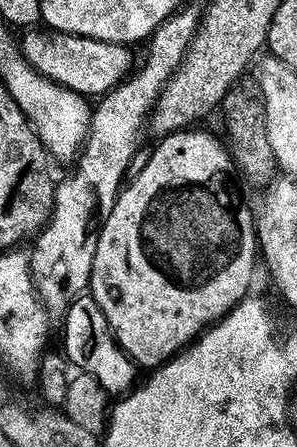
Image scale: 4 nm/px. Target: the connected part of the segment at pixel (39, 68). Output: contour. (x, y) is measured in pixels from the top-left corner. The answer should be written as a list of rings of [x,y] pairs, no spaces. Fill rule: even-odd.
[[[35,27],[21,37],[23,58],[31,68],[50,81],[72,89],[74,93],[81,93],[88,99],[98,98],[108,93],[116,85],[126,81],[132,72],[130,48],[118,45],[112,41],[98,41],[92,37],[78,37],[72,33],[57,33],[44,31]]]

